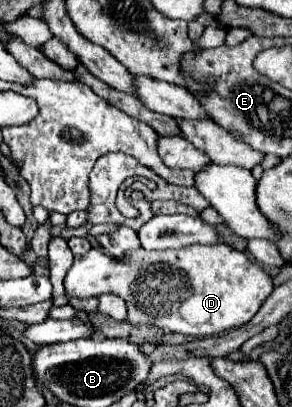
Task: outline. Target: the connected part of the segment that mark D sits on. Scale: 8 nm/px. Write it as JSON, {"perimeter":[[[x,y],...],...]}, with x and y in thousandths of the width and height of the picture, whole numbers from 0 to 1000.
{"perimeter":[[[640,604],[627,614],[462,614],[449,644],[373,634],[346,614],[257,629],[223,678],[223,717],[257,732],[346,727],[387,717],[435,742],[435,786],[462,801],[538,801],[558,816],[702,830],[846,796],[894,742],[935,717],[928,678],[846,624],[757,604]]]}

